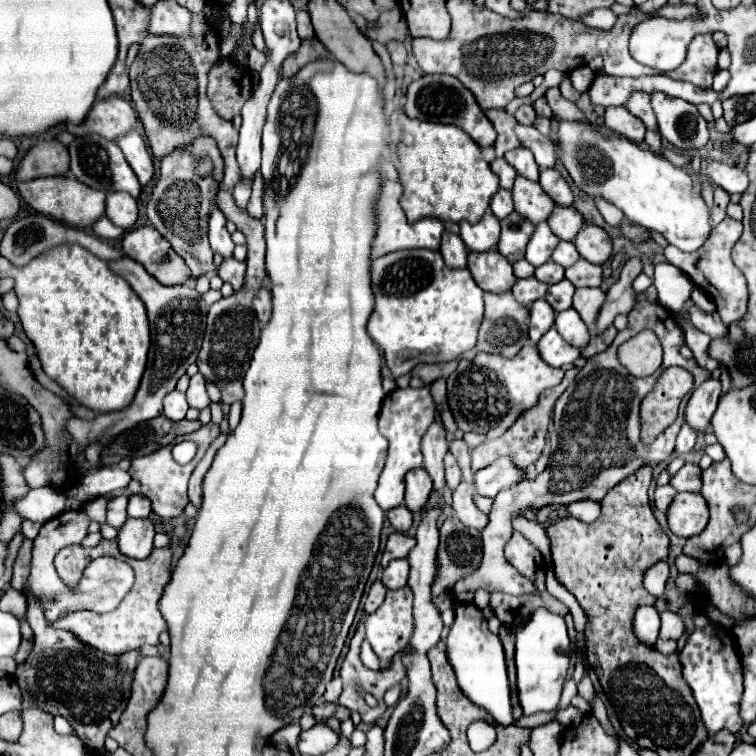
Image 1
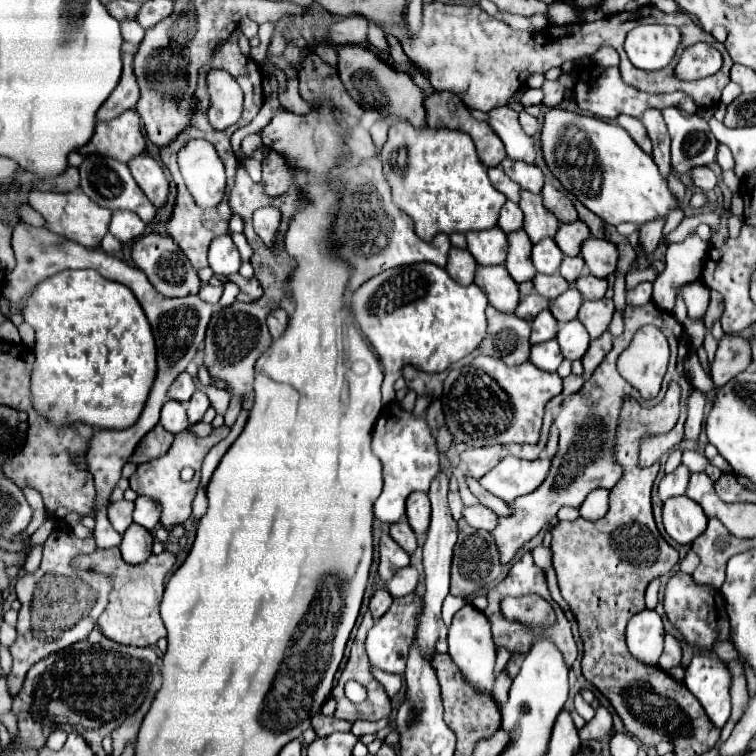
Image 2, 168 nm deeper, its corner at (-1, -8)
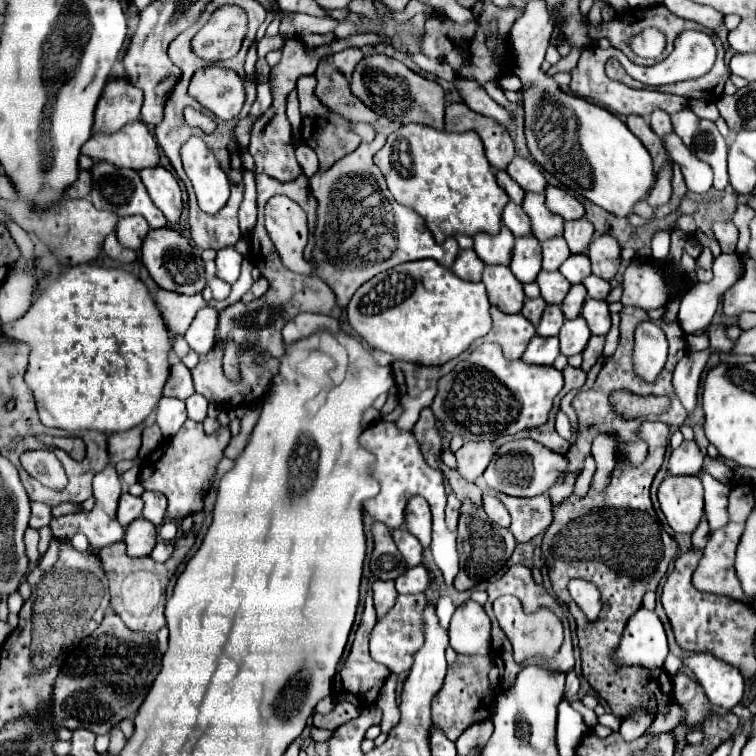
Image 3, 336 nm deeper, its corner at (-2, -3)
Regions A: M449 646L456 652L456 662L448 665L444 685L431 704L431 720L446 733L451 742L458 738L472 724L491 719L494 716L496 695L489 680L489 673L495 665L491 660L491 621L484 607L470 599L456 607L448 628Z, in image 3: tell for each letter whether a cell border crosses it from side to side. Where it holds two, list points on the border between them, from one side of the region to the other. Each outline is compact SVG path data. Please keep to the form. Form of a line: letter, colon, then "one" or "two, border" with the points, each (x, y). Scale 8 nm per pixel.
A: two, border (457, 653), (474, 654), (490, 657)

